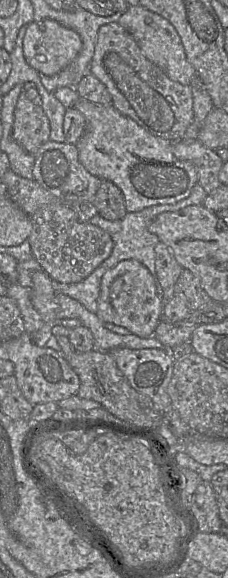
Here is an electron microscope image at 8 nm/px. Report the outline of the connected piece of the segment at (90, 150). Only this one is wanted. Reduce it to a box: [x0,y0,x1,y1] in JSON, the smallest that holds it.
[73,98,198,212]

